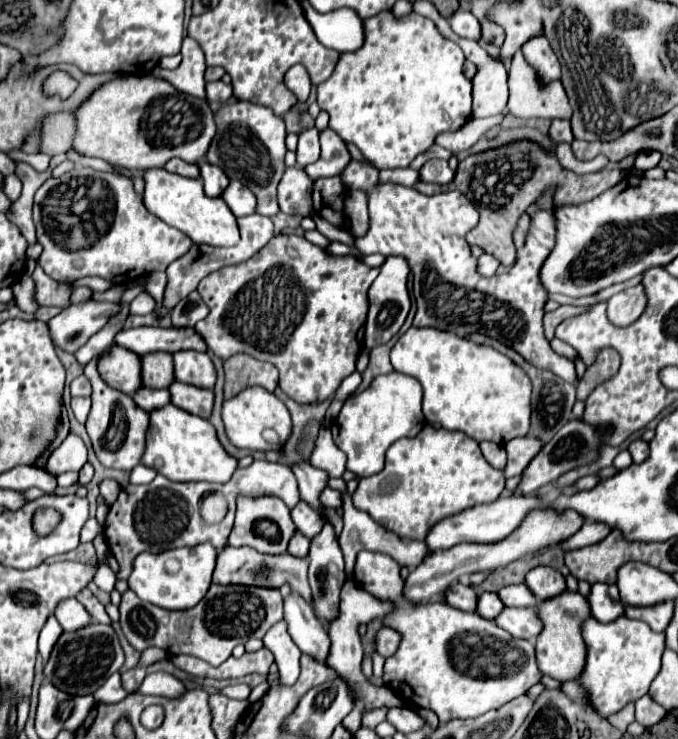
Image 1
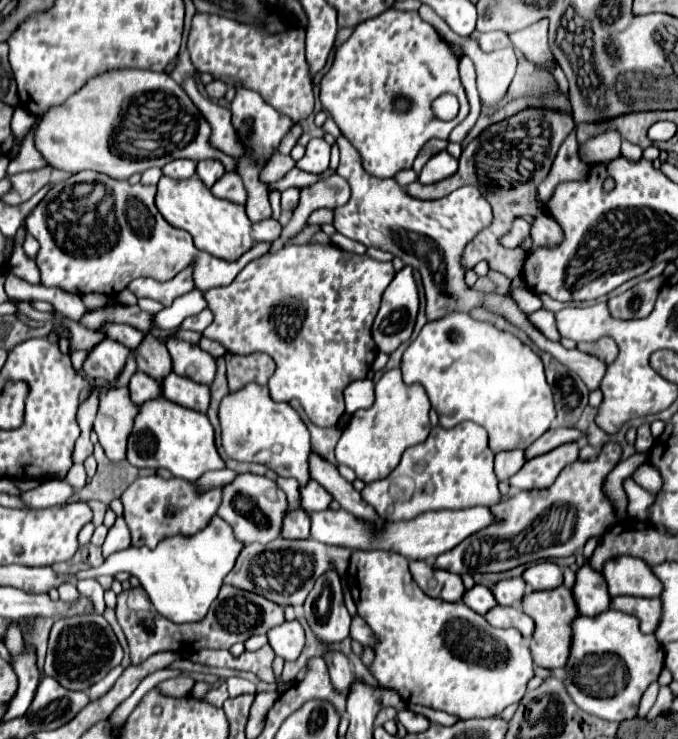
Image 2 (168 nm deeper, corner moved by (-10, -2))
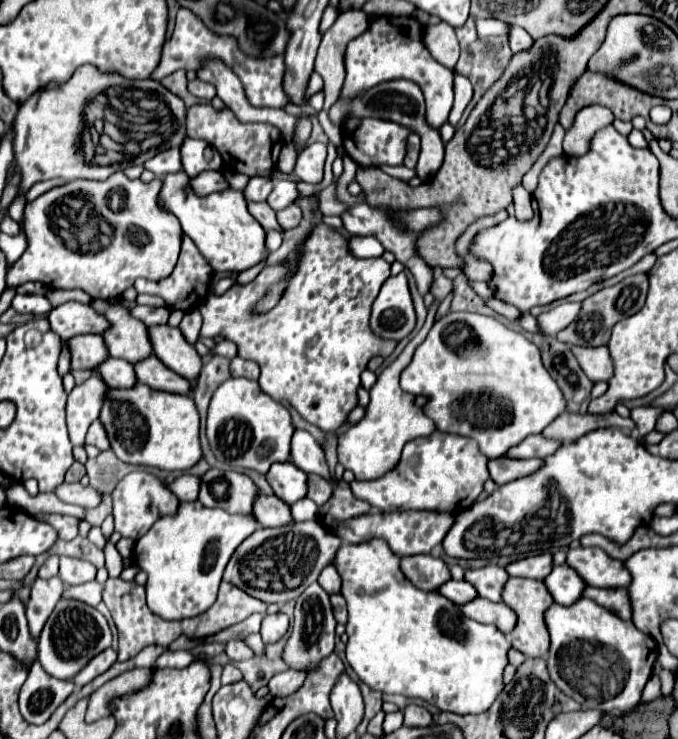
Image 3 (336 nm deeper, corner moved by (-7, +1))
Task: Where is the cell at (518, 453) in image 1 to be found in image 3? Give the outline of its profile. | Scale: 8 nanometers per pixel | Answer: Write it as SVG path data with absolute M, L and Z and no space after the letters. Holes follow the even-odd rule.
M563 412L561 416L555 418L553 424L549 424L541 434L545 438L553 438L559 442L575 442L577 438L597 430L597 428L623 428L623 430L635 430L633 420L631 418L621 418L617 412L613 414L601 414L601 416L593 416L593 414L569 414Z

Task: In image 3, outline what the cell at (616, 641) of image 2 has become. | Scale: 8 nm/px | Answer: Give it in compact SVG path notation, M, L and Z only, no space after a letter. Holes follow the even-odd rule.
M583 598L573 606L555 604L553 608L549 608L549 612L545 612L545 624L549 626L549 634L551 634L547 668L553 682L563 694L567 694L585 708L597 708L601 712L611 712L615 708L629 710L639 702L643 686L647 684L657 658L657 644L653 642L653 638L637 630L633 622L625 622L623 618L617 618L617 614L605 610L603 606L599 606L589 598Z

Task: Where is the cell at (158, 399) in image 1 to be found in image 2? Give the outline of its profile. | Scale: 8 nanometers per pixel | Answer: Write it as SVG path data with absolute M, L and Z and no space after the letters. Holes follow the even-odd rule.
M136 371L136 373L132 375L128 389L130 389L130 399L132 399L132 403L136 403L136 405L142 405L142 403L148 401L148 399L160 397L160 383L158 383L156 379L140 373L140 371Z

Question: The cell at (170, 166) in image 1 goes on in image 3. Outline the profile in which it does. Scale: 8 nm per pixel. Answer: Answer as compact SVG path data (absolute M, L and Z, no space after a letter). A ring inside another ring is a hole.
M171 148L171 150L165 150L165 152L159 152L155 158L147 160L143 164L147 170L151 170L155 176L165 176L169 172L179 172L183 166L181 166L181 154L179 154L179 148Z

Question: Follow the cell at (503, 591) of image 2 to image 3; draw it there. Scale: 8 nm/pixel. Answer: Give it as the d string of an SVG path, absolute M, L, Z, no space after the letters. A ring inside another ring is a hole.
M489 564L481 570L467 570L465 580L477 588L481 598L487 598L491 602L501 602L501 594L509 580L509 574L505 572L505 568Z

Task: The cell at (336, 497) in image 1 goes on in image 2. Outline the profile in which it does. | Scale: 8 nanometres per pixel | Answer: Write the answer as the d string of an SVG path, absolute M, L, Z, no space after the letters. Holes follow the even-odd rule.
M312 479L308 481L308 485L300 487L300 507L306 513L324 511L324 509L328 509L330 501L332 501L332 497L326 493L326 489L316 485L316 481L312 481Z

